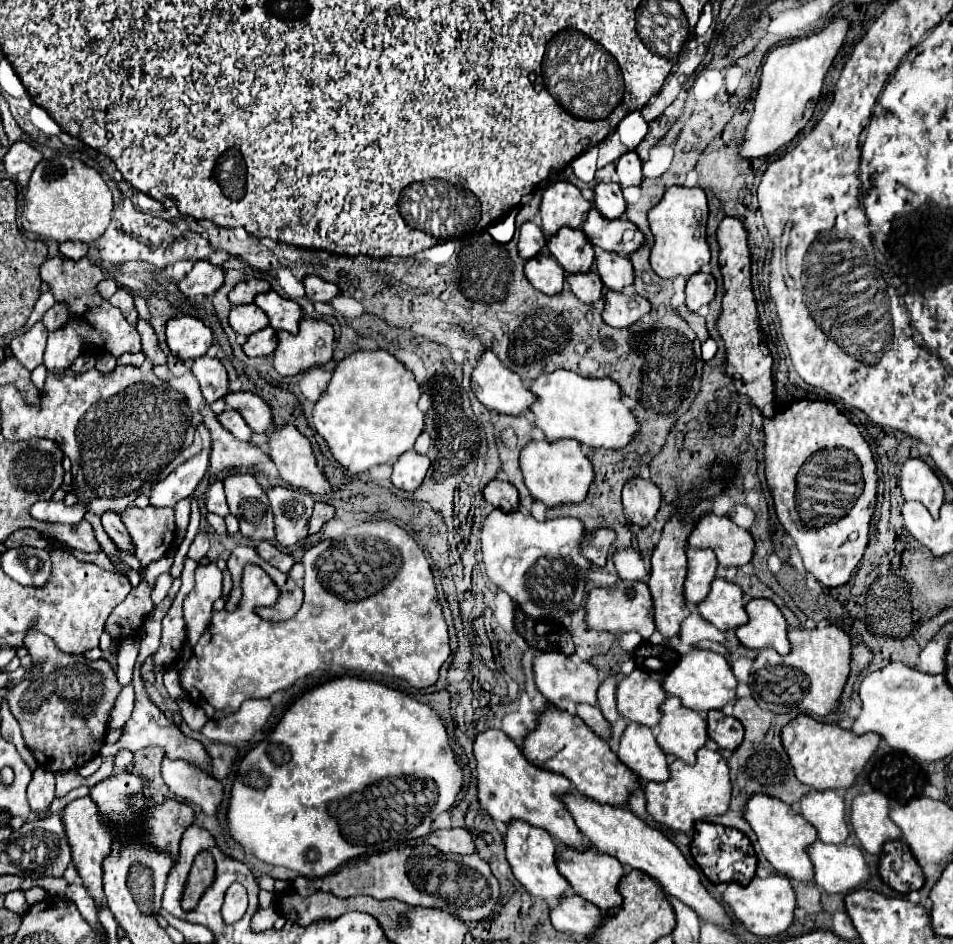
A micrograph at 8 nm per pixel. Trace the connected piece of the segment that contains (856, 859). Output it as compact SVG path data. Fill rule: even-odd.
M814 841L806 853L814 867L814 883L826 893L848 893L870 875L862 851L854 845Z

